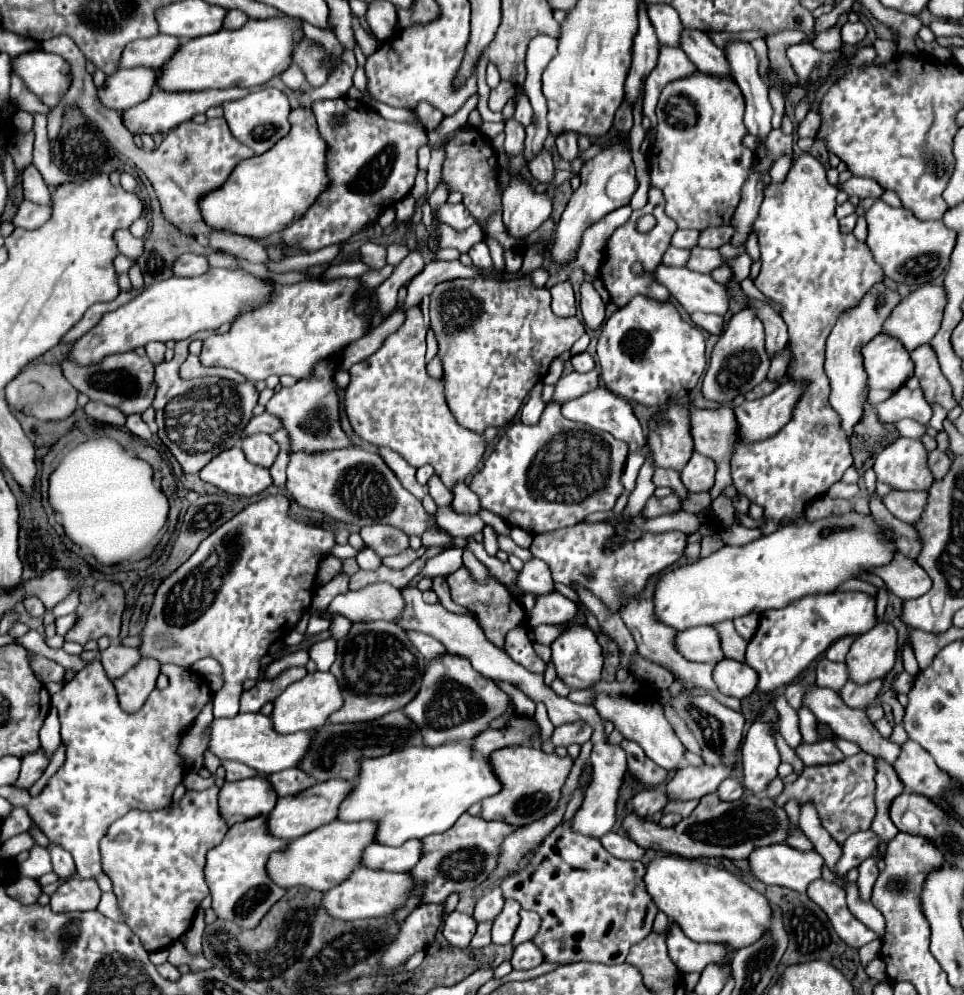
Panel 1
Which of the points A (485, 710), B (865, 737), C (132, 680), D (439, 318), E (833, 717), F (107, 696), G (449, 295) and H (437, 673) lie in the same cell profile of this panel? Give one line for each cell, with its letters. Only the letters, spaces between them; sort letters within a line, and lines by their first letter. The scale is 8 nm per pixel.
A H
B E
C
D G
F

